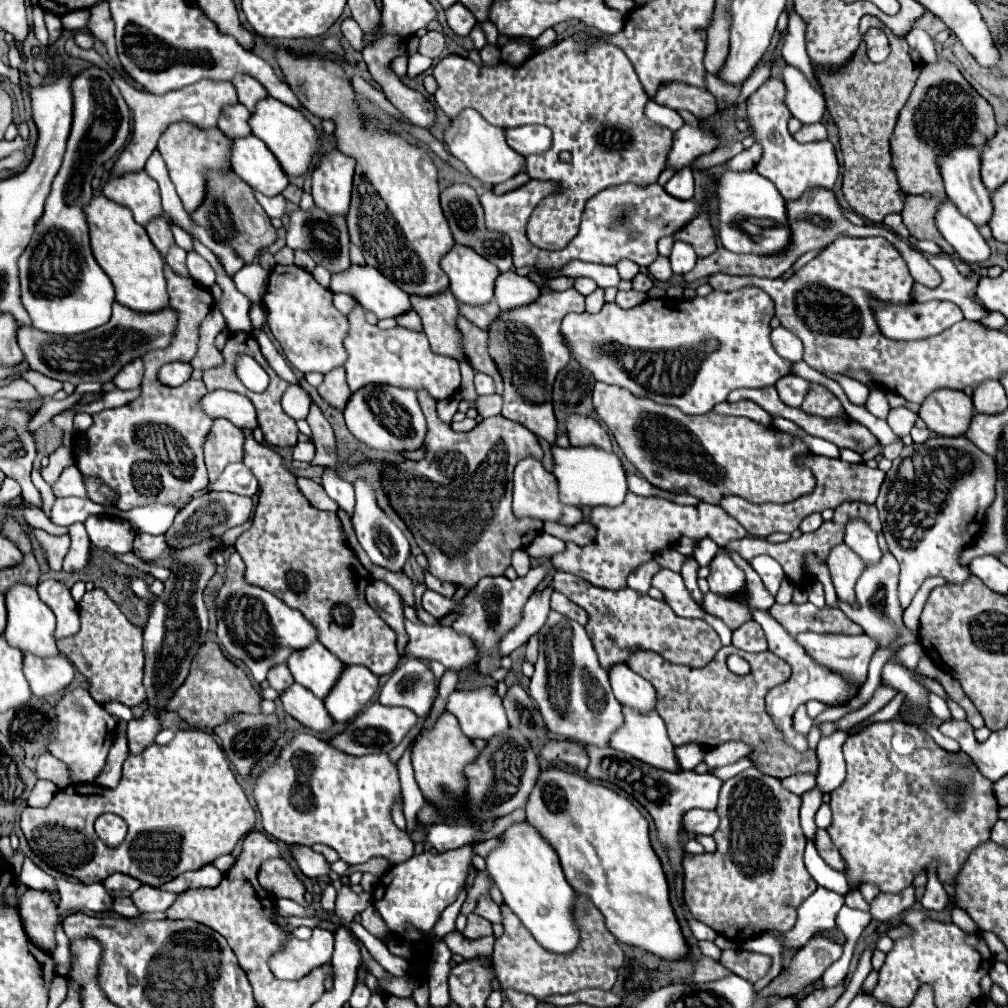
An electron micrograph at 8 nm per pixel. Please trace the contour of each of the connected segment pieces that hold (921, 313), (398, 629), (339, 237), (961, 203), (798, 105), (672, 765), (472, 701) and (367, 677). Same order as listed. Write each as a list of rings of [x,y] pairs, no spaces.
[[[931,300],[931,302],[913,302],[909,306],[895,306],[895,304],[883,304],[875,302],[875,318],[879,322],[881,332],[887,338],[895,340],[915,340],[915,338],[927,338],[935,336],[953,324],[963,320],[963,312],[957,304],[953,302],[943,302],[943,300]]]
[[[371,582],[365,590],[365,598],[369,606],[387,622],[391,630],[397,634],[397,650],[403,656],[405,646],[407,646],[407,632],[403,626],[403,608],[401,608],[401,598],[399,594],[385,582]]]
[[[313,206],[311,210],[297,208],[289,214],[289,230],[287,230],[287,246],[293,250],[305,250],[315,260],[315,264],[327,268],[331,274],[339,274],[351,268],[349,258],[349,234],[345,216],[331,216],[323,208]]]
[[[959,146],[945,156],[939,156],[937,162],[939,162],[939,172],[943,176],[947,198],[953,200],[959,206],[959,212],[963,212],[973,224],[977,226],[987,224],[987,220],[991,218],[991,194],[987,192],[987,188],[983,188],[981,182],[979,150],[975,146]]]
[[[789,64],[781,66],[781,76],[785,84],[785,104],[789,112],[803,124],[815,124],[825,114],[825,98],[819,90],[811,86],[807,76]]]
[[[623,706],[623,726],[617,728],[613,732],[613,736],[609,738],[611,748],[625,752],[629,756],[635,756],[637,760],[643,760],[655,768],[663,768],[669,772],[679,772],[679,764],[675,760],[675,752],[673,752],[673,744],[667,736],[667,728],[665,722],[659,718],[657,712],[637,712],[633,708],[625,708]]]
[[[481,686],[481,688],[475,688],[475,690],[455,690],[447,698],[447,710],[459,720],[463,734],[469,736],[469,738],[487,740],[493,734],[507,732],[507,728],[509,728],[505,708],[501,704],[501,698],[497,696],[495,686]]]
[[[357,664],[345,666],[335,686],[323,700],[329,716],[337,722],[353,720],[363,710],[363,706],[371,702],[377,686],[379,678],[369,668]]]

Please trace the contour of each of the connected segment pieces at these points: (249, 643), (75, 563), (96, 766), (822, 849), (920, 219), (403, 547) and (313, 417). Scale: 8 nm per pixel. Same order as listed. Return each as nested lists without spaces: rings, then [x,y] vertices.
[[[233,552],[225,568],[223,584],[215,598],[217,638],[233,658],[247,664],[253,680],[261,684],[271,666],[287,662],[287,656],[291,656],[291,652],[317,642],[317,632],[299,610],[289,608],[283,600],[267,590],[247,584],[243,566],[245,564],[241,556]]]
[[[73,524],[71,526],[71,552],[67,552],[65,562],[63,562],[63,570],[65,572],[75,572],[85,568],[85,564],[89,562],[89,536],[85,532],[85,526]]]
[[[75,688],[55,704],[55,722],[57,724],[53,730],[53,740],[47,742],[49,754],[53,754],[67,766],[73,782],[91,784],[105,766],[105,758],[115,736],[117,720],[101,704],[91,700],[87,690]]]
[[[817,830],[817,852],[821,854],[821,858],[835,870],[845,870],[845,860],[841,858],[837,846],[833,844],[831,836],[827,834],[827,830]]]
[[[907,200],[901,218],[911,236],[915,236],[917,240],[933,240],[945,254],[953,256],[955,250],[941,238],[939,230],[935,228],[933,214],[935,214],[935,200]]]
[[[363,480],[355,482],[355,496],[357,496],[357,506],[353,512],[353,528],[357,534],[357,540],[361,544],[361,548],[367,552],[369,560],[375,566],[381,566],[385,570],[391,572],[403,572],[405,560],[409,556],[409,542],[403,536],[403,532],[383,514],[383,510],[377,506],[375,502],[375,492],[371,490],[371,486]]]
[[[313,402],[311,410],[307,414],[307,424],[313,432],[313,442],[317,448],[317,454],[311,461],[312,466],[337,466],[339,458],[335,456],[335,434],[331,424],[325,420],[323,412],[319,410],[319,406]]]

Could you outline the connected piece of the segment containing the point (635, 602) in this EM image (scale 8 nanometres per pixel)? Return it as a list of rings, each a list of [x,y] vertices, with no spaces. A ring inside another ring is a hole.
[[[557,572],[553,578],[553,590],[565,594],[589,614],[585,630],[603,666],[625,662],[627,656],[635,650],[655,650],[669,662],[679,662],[691,668],[703,668],[713,660],[713,656],[721,648],[717,632],[705,620],[679,618],[671,612],[671,608],[667,608],[667,604],[657,602],[649,596],[641,596],[631,588],[623,588],[621,592],[607,592],[575,574]]]

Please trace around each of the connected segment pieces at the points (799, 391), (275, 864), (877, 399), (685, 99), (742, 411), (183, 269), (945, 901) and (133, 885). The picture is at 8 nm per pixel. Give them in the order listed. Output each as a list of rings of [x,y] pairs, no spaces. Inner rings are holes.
[[[785,376],[783,380],[779,380],[779,384],[775,384],[775,388],[777,388],[783,404],[787,404],[791,408],[797,408],[807,394],[809,382],[801,376]]]
[[[273,858],[273,860],[265,860],[265,864],[261,864],[259,868],[259,884],[265,884],[265,890],[275,894],[277,898],[289,898],[295,900],[297,904],[305,906],[303,894],[305,888],[303,884],[297,880],[297,876],[293,874],[293,870],[289,868],[287,862]]]
[[[877,390],[869,392],[869,396],[867,396],[867,400],[865,400],[865,410],[871,412],[873,416],[877,416],[877,418],[887,418],[887,414],[889,414],[889,404],[887,404],[885,394],[883,394],[883,392],[877,392]]]
[[[683,82],[661,84],[655,94],[655,102],[669,106],[673,110],[689,110],[691,114],[695,114],[699,118],[709,118],[709,116],[717,114],[715,100],[709,90],[695,88],[695,86],[683,84]]]
[[[743,400],[743,402],[737,402],[737,404],[721,402],[721,404],[717,404],[713,410],[719,412],[719,414],[729,414],[729,416],[745,416],[745,418],[749,418],[749,420],[753,420],[753,422],[771,426],[771,416],[769,416],[769,412],[765,412],[761,406],[757,406],[755,402],[749,402],[749,400]]]
[[[173,244],[173,246],[169,248],[169,254],[165,256],[165,260],[167,260],[167,264],[169,264],[171,268],[175,268],[175,272],[179,272],[179,274],[183,274],[183,276],[189,276],[187,266],[185,266],[185,256],[181,256],[181,254],[185,254],[183,248],[179,248],[177,244]]]
[[[929,874],[929,882],[925,886],[925,894],[921,896],[921,906],[925,910],[943,910],[949,906],[949,896],[943,890],[937,874]]]
[[[111,874],[105,882],[103,882],[103,888],[107,890],[109,896],[113,898],[119,898],[119,896],[131,896],[139,884],[135,878],[131,876],[123,876],[123,874]]]

